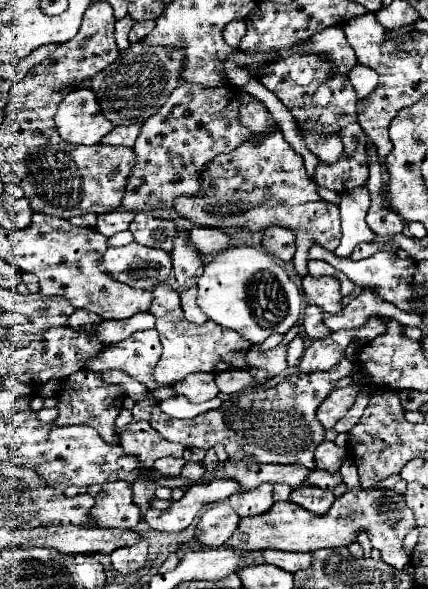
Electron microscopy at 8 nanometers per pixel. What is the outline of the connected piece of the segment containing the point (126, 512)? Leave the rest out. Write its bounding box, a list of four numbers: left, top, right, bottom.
[93,482,139,530]

